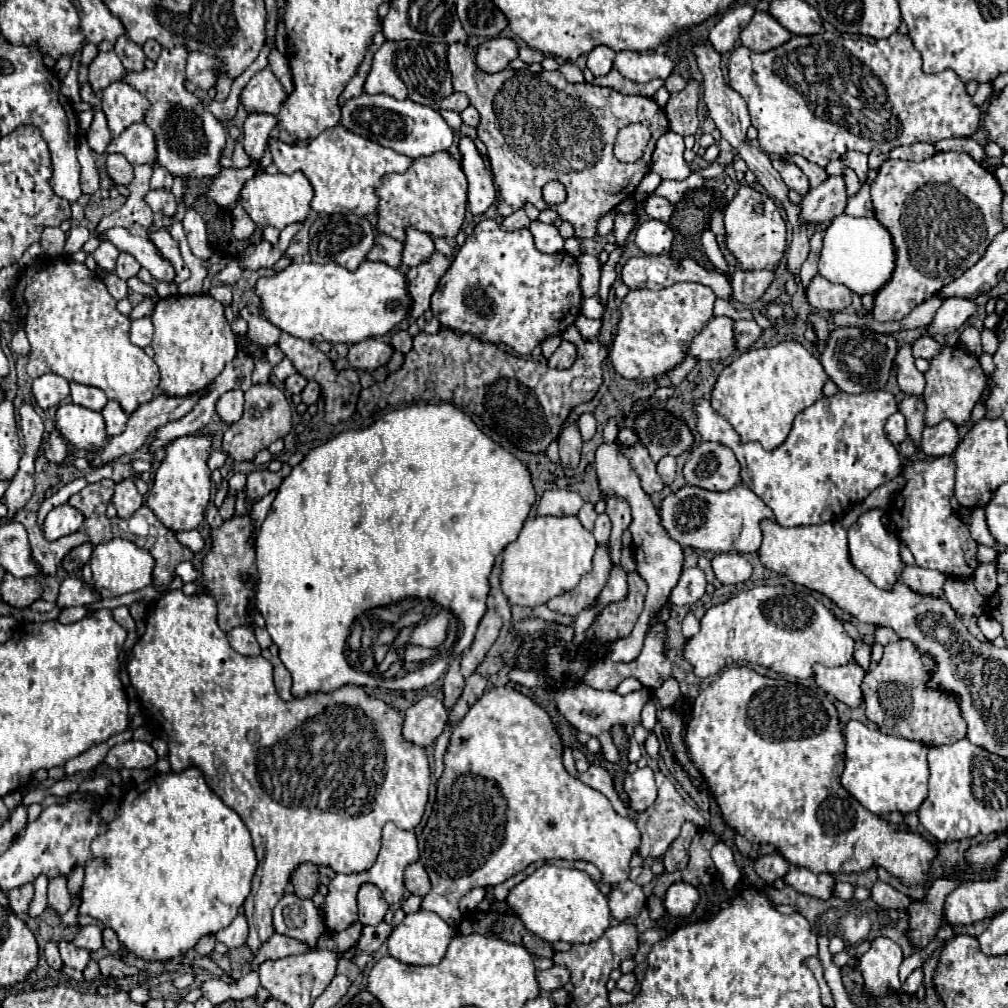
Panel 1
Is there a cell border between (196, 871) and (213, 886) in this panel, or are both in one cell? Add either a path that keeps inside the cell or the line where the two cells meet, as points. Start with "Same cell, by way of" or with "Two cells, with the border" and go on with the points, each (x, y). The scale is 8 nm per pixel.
Same cell, by way of (213, 869)

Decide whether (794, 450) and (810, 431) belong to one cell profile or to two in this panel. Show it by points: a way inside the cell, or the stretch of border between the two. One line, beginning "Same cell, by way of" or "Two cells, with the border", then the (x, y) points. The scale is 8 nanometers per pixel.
Same cell, by way of (814, 449)

